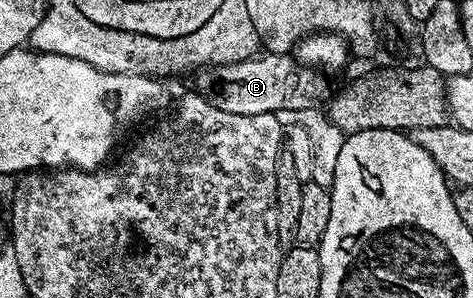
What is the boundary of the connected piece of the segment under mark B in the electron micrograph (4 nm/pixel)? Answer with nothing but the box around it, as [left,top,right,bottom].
[196,52,332,116]

